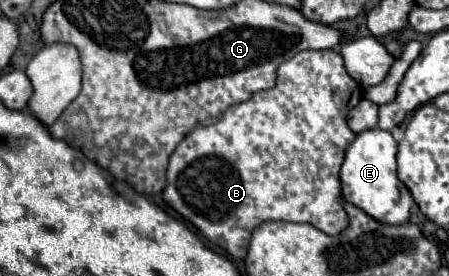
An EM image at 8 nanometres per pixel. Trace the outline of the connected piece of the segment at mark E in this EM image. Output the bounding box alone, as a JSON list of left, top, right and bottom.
[340,128,414,224]

